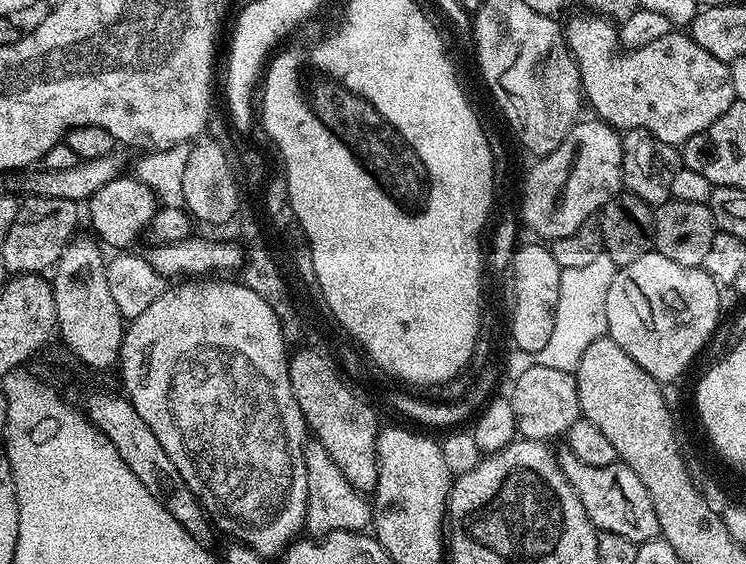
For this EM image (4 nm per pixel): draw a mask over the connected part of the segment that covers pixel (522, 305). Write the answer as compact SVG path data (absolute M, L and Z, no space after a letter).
M522 244L512 253L510 267L517 285L516 340L524 345L526 351L537 352L542 350L542 346L546 346L546 342L550 342L550 333L554 331L561 267L555 260L551 247Z

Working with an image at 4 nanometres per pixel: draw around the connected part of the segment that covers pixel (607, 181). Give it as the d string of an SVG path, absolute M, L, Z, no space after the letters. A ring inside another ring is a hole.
M599 118L591 119L577 122L558 150L539 157L524 180L524 201L518 207L523 227L533 228L540 236L549 236L552 242L575 235L622 188L621 133Z

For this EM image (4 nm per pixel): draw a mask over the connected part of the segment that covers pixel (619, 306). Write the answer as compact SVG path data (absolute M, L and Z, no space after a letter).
M648 251L629 265L617 267L614 282L610 282L610 291L606 294L607 335L656 381L676 380L711 338L720 320L720 292L721 285L703 267L678 266L678 262L670 262L662 253Z

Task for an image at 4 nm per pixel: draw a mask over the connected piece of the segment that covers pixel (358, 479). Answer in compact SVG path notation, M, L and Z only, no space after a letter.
M304 346L291 353L288 361L288 373L290 374L290 390L294 390L294 398L304 415L304 422L309 433L314 435L315 443L326 446L326 454L334 458L338 470L346 474L346 482L354 486L359 492L371 494L376 491L378 482L378 464L376 462L376 437L378 435L378 423L376 424L376 412L371 408L369 401L364 398L355 400L341 387L340 381L332 373L332 367L327 355L323 351L312 346Z

